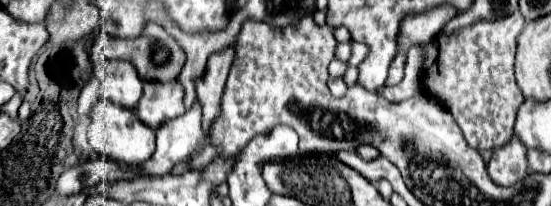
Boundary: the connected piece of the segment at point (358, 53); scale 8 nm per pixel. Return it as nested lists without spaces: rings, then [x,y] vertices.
[[[353,42],[353,56],[349,60],[349,66],[357,66],[365,58],[367,58],[367,46],[365,44],[359,44],[359,42]]]

